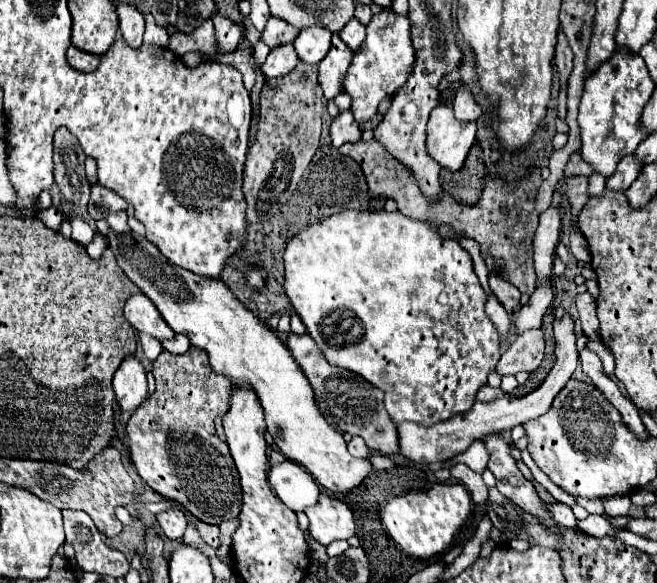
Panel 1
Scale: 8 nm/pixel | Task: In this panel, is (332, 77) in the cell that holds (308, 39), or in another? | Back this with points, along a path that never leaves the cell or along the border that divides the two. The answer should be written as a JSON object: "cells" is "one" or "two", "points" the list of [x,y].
{"cells":"two","points":[[318,65],[319,62],[321,62],[321,60],[327,55],[327,52],[329,52],[329,48],[331,47],[332,33]]}

